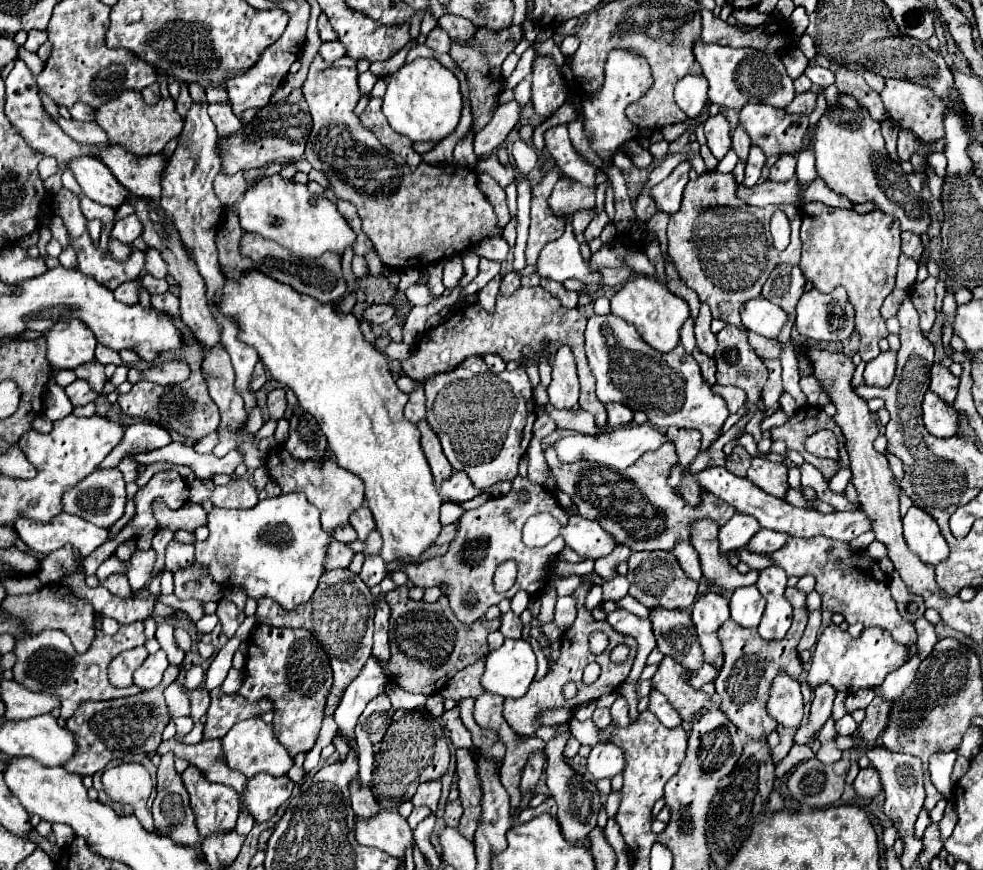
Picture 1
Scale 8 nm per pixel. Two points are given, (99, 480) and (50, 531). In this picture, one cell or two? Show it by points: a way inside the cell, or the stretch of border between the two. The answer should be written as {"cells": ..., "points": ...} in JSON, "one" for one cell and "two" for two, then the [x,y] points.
{"cells":"two","points":[[62,513],[81,517],[83,520],[87,520],[87,522],[108,531]]}

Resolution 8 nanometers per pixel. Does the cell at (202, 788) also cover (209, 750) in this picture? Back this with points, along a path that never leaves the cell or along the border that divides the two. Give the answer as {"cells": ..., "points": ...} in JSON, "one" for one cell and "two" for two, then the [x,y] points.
{"cells":"two","points":[[190,765],[198,768],[209,782],[225,784],[225,786],[233,788],[238,793]]}

